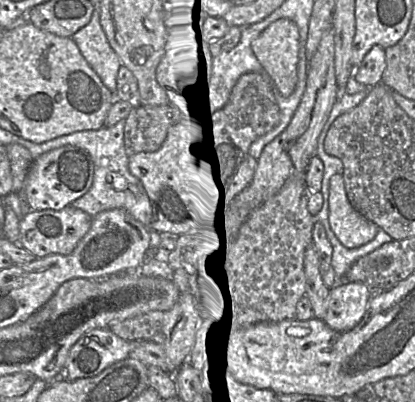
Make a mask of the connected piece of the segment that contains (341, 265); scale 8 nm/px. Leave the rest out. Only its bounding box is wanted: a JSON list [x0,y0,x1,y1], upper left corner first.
[316,195,392,277]

